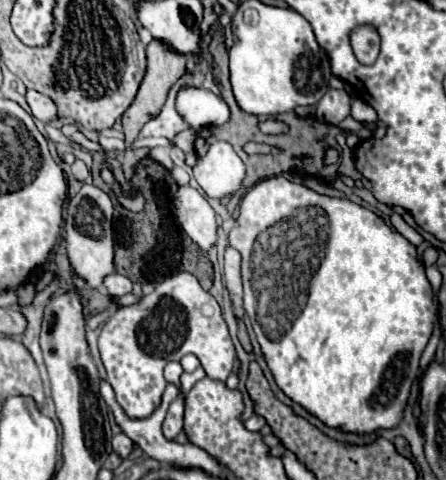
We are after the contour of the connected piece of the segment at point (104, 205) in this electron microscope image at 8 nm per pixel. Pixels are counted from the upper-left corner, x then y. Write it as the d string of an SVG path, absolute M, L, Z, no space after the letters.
M84 183L82 189L70 199L66 207L66 249L70 257L70 265L74 273L86 283L88 289L100 289L104 285L104 279L112 273L116 273L114 267L114 235L112 235L112 201L108 193L102 189Z

